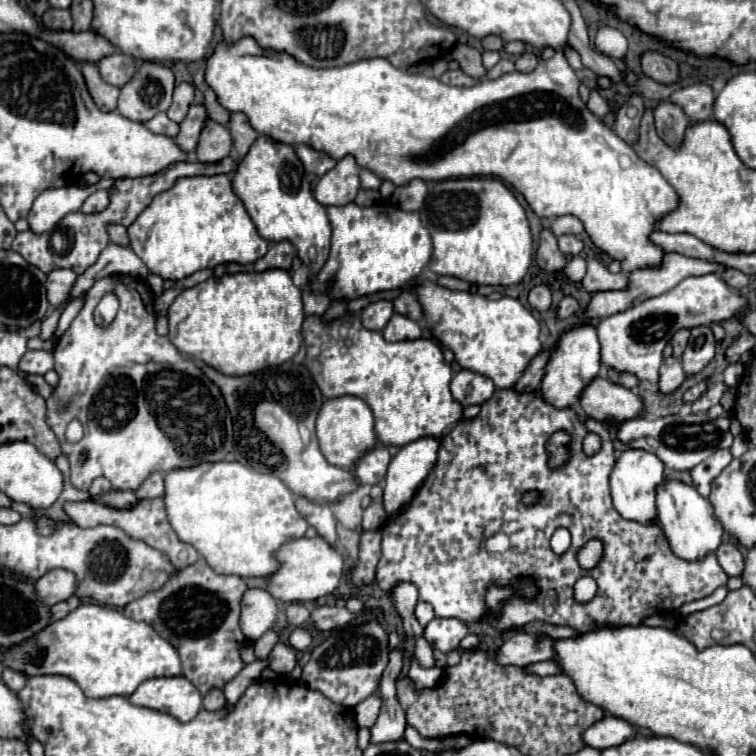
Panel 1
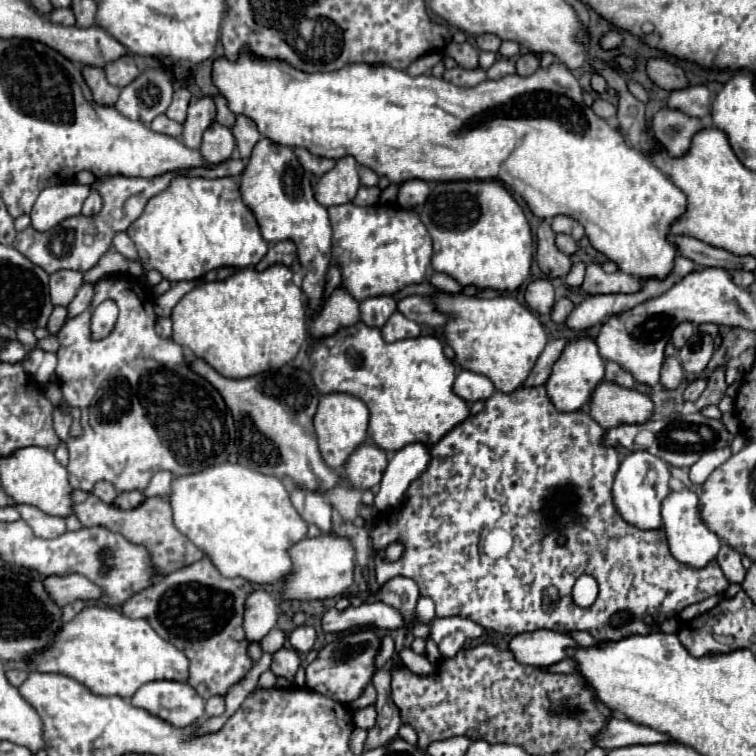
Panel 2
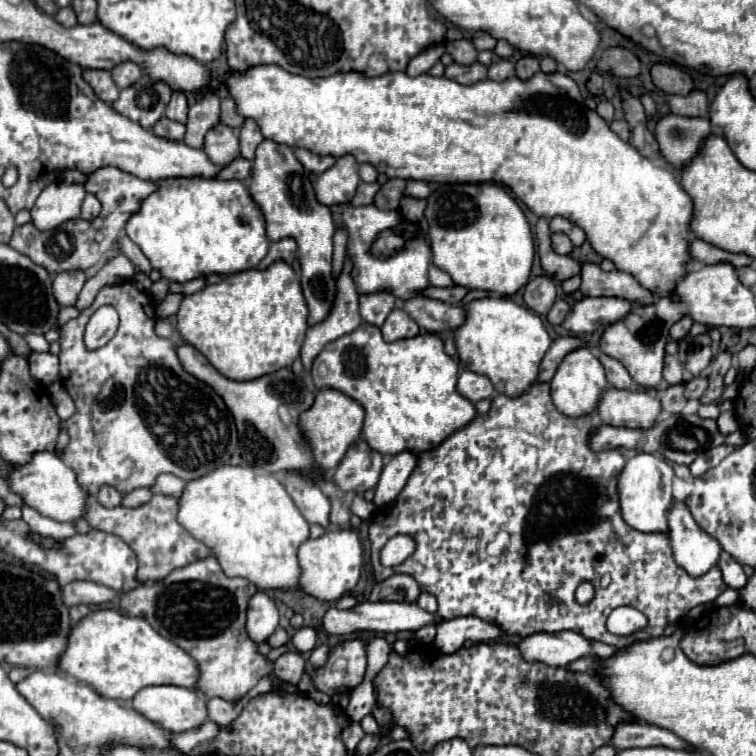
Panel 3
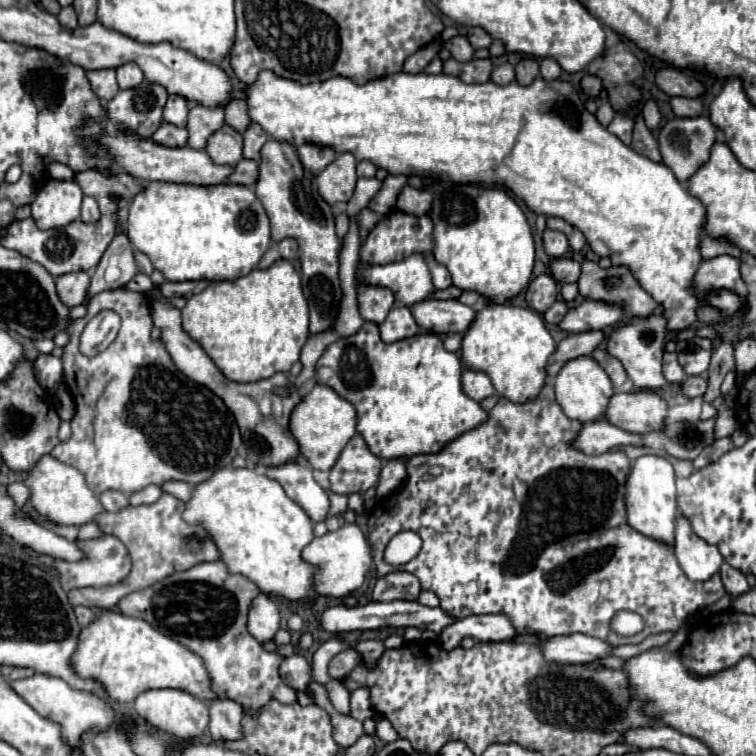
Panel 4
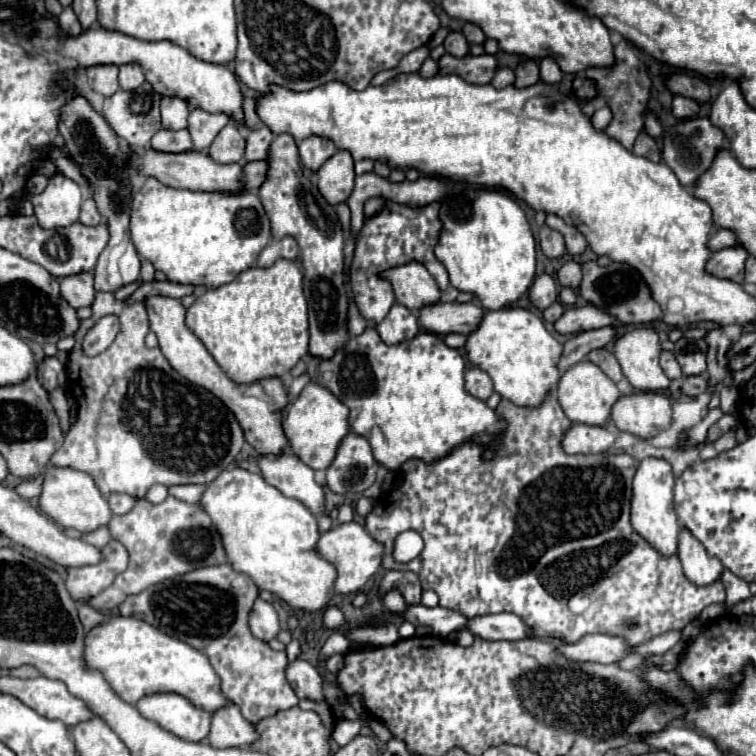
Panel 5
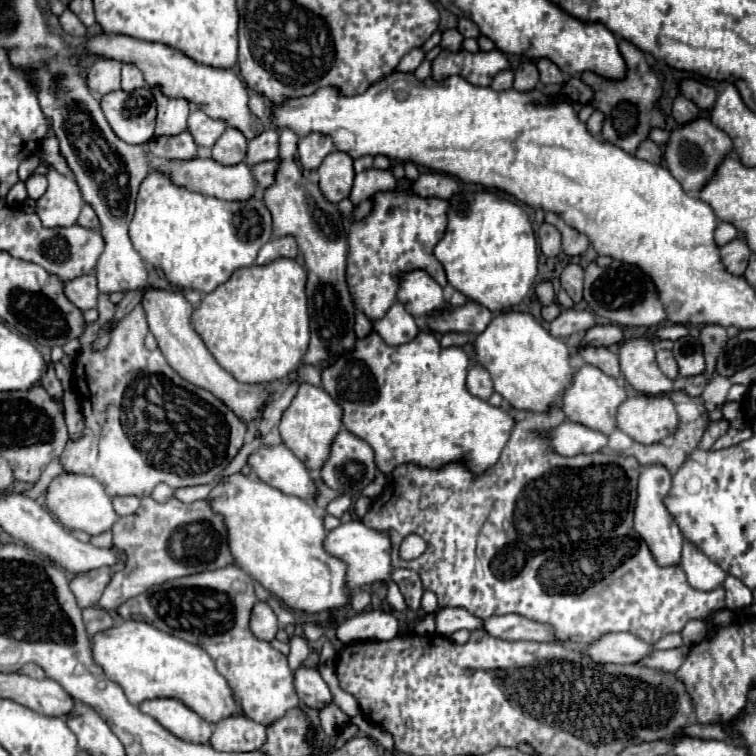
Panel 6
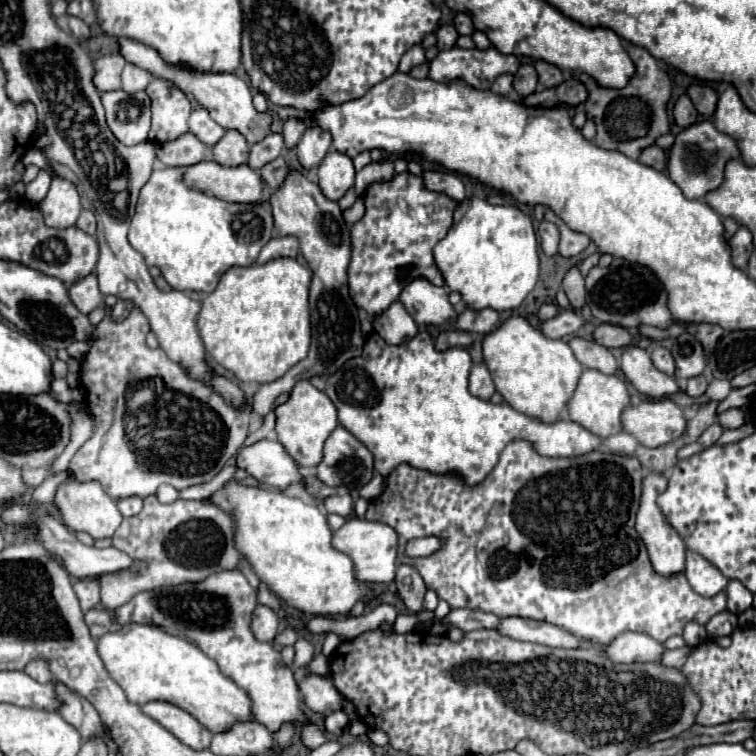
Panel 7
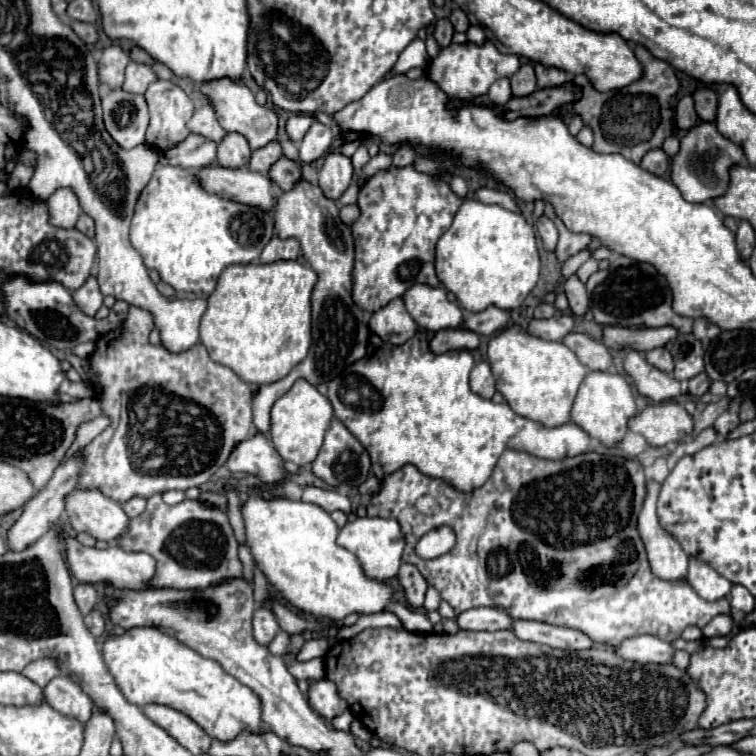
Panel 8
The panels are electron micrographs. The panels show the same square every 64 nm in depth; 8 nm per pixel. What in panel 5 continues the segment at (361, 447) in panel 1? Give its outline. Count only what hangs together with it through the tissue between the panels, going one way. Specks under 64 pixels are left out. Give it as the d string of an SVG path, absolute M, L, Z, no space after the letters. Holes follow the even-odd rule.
M308 384L290 404L288 416L284 420L284 432L290 440L294 454L310 468L326 470L332 464L340 442L344 440L344 436L350 434L348 414L348 406L342 404L334 394L330 394L330 390L320 384Z

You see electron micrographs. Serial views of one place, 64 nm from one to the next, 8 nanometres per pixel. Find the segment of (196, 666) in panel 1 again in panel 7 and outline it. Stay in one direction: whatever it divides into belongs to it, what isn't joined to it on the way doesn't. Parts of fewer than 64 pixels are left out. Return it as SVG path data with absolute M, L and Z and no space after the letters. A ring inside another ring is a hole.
M224 570L202 582L184 582L182 586L164 586L150 592L140 592L132 602L116 610L118 624L154 624L162 630L182 636L196 644L204 654L216 660L222 674L246 690L252 700L254 720L276 732L284 722L302 724L302 742L314 750L328 742L326 732L310 722L300 710L300 690L292 670L284 664L280 652L270 642L258 642L250 630L250 616L256 608L256 592L248 584L242 570Z

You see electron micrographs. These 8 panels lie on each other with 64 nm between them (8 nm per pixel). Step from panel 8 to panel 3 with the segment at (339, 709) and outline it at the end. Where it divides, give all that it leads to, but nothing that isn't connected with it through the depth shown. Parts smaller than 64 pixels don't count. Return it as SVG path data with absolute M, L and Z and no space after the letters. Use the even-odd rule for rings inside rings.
M284 652L274 660L274 676L296 686L304 672L304 664L306 662L298 652Z

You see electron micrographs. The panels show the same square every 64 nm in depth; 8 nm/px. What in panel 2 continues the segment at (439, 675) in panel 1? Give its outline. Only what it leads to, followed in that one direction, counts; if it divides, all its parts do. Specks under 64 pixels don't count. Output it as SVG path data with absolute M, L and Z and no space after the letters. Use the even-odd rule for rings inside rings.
M404 648L404 650L400 652L400 658L402 658L402 662L406 664L406 668L408 668L412 674L422 676L422 674L434 674L434 670L436 670L434 664L430 664L424 656L412 652L410 648Z

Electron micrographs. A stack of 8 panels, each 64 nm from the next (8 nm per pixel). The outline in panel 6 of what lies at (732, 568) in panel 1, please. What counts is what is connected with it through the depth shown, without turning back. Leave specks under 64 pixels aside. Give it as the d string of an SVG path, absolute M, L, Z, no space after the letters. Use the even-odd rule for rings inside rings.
M728 574L724 580L724 588L726 588L726 608L728 610L740 610L752 604L752 590L742 580Z

